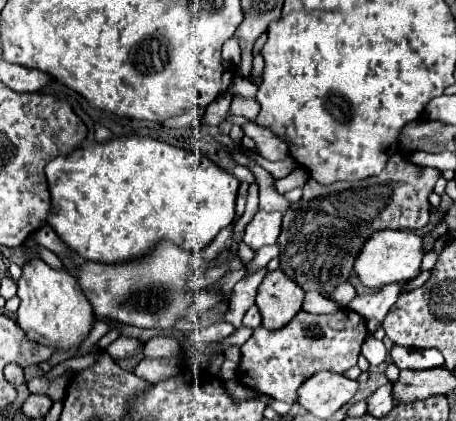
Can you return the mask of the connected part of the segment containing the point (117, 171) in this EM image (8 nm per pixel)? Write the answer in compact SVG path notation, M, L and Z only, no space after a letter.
M137 135L115 137L93 147L75 149L67 157L55 157L47 163L45 175L53 203L49 225L67 245L71 245L75 253L99 263L137 259L163 239L199 253L221 229L233 223L235 197L241 185L233 173L221 169L207 157L199 157L187 149Z

